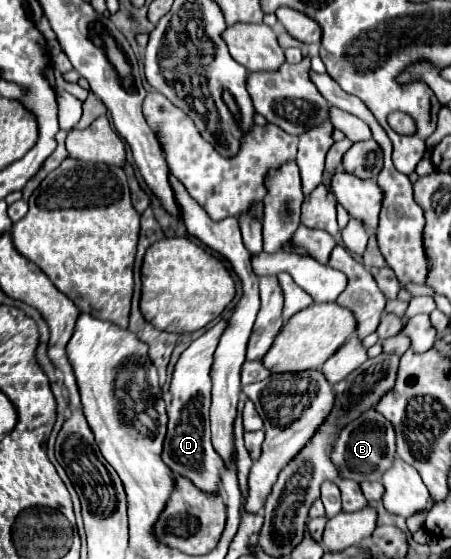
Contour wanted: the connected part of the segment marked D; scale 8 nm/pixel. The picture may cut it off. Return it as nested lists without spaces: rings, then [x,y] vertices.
[[[221,319],[215,327],[207,329],[181,353],[171,379],[173,401],[167,409],[169,425],[167,425],[167,441],[163,447],[163,461],[167,461],[167,465],[175,475],[189,477],[199,489],[209,493],[219,489],[219,473],[221,473],[219,457],[215,457],[215,449],[211,449],[211,433],[209,433],[211,365],[213,365],[213,353],[227,325],[229,321]]]

